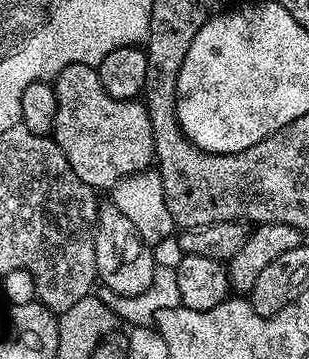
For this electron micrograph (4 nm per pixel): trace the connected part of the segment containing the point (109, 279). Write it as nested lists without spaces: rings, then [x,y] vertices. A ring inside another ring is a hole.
[[[105,202],[97,210],[97,226],[93,230],[95,238],[95,266],[97,279],[106,288],[117,295],[139,295],[152,284],[154,249],[142,240],[139,230],[131,226],[127,214],[119,210],[111,202]]]

